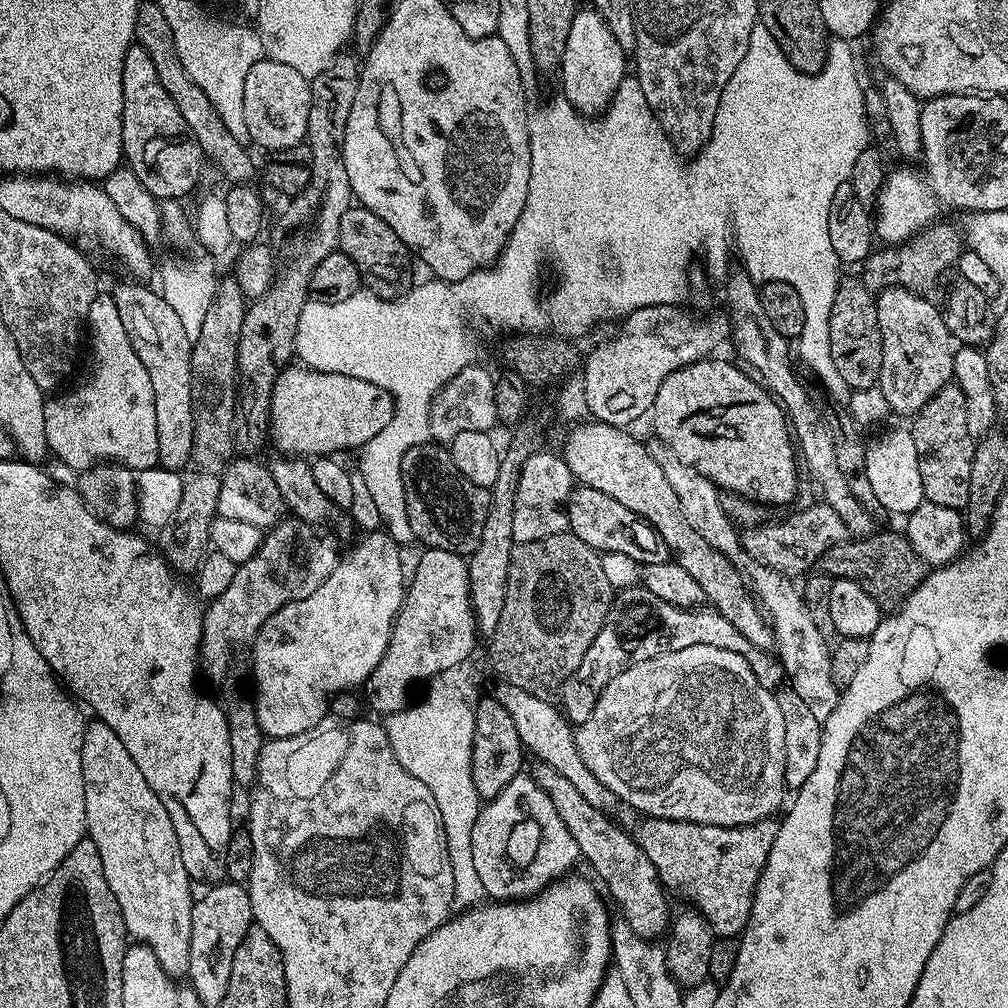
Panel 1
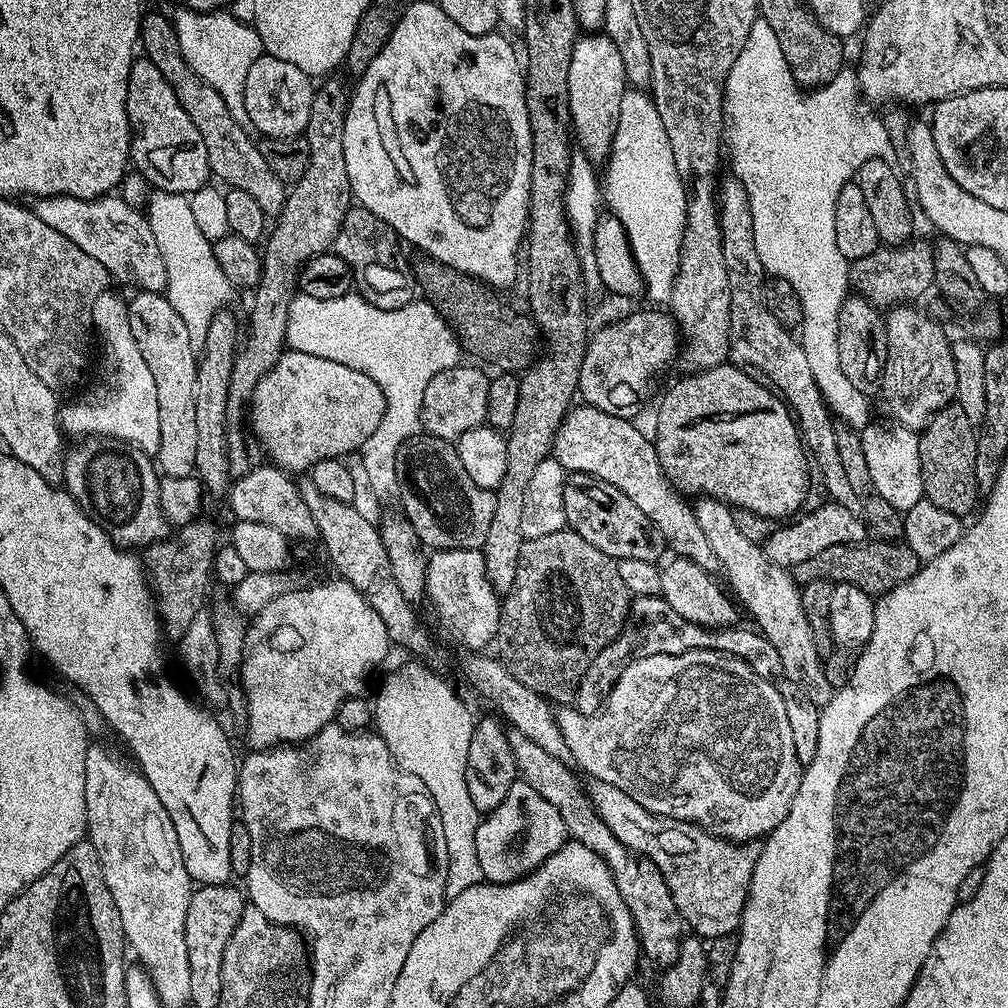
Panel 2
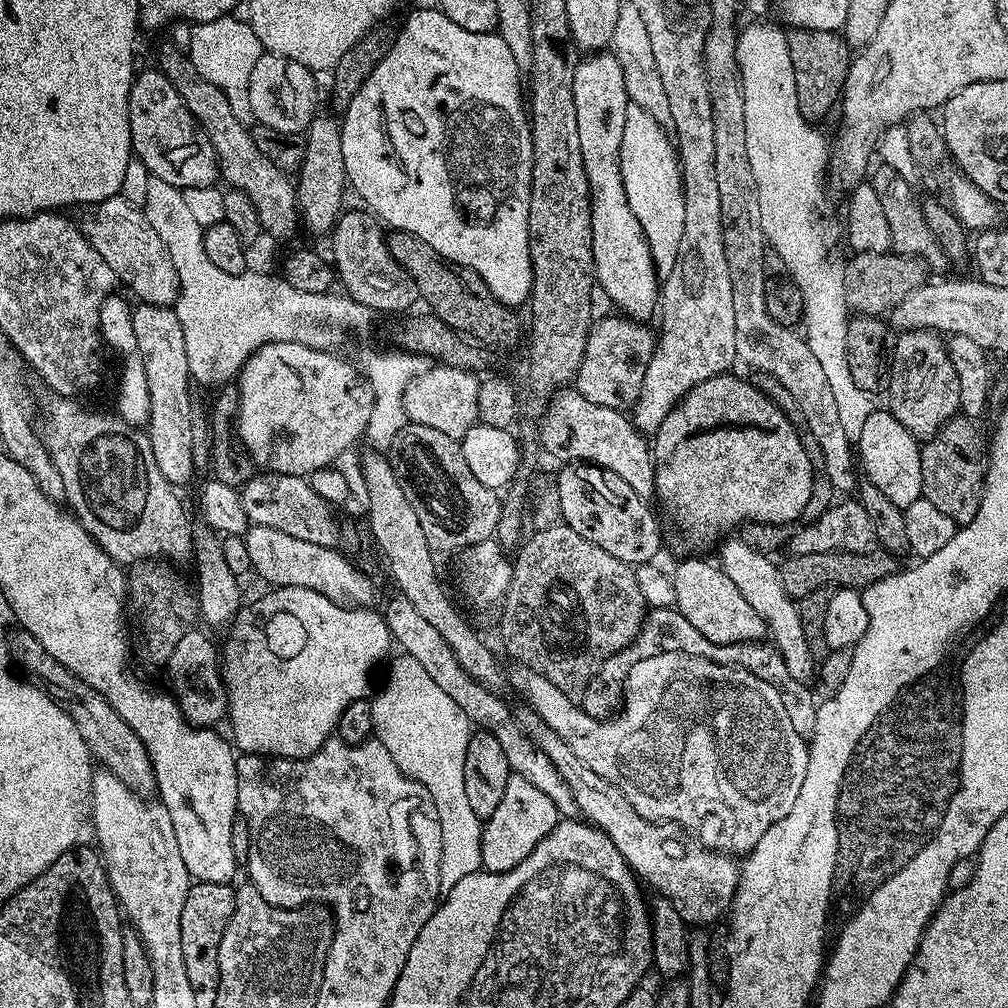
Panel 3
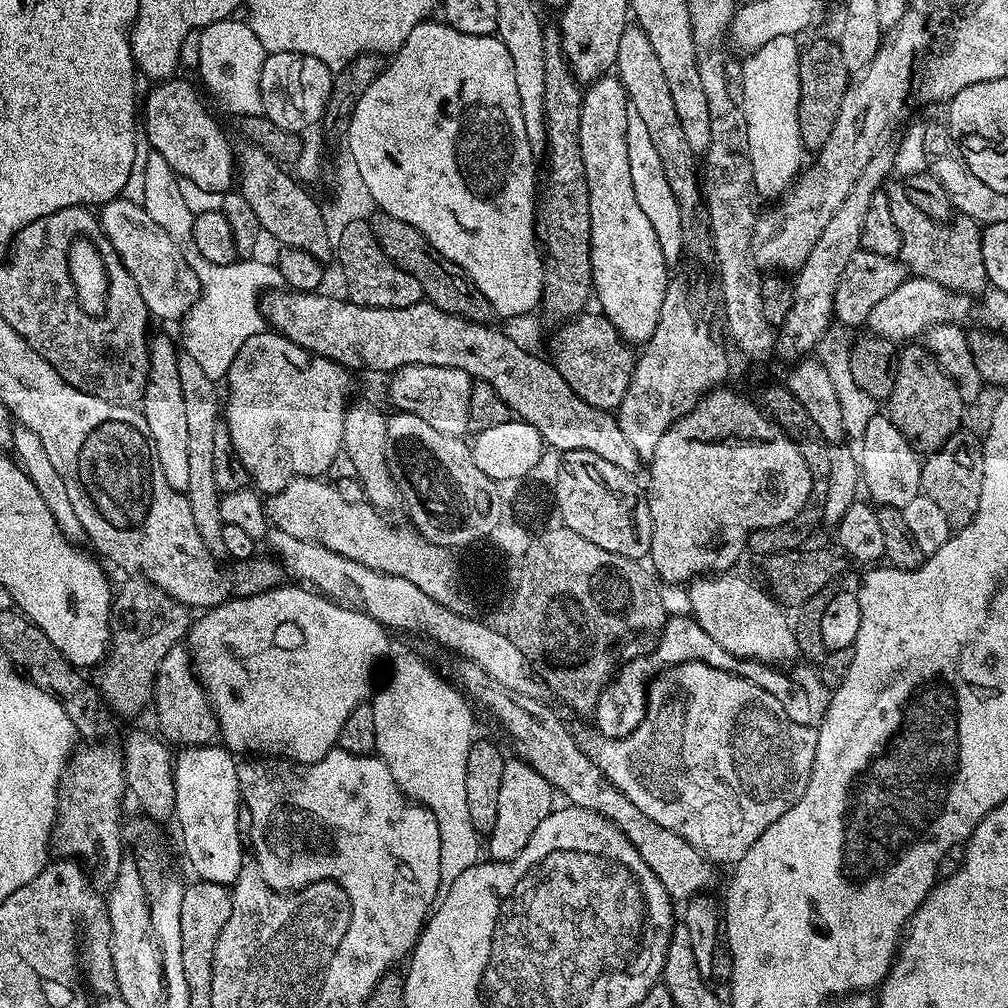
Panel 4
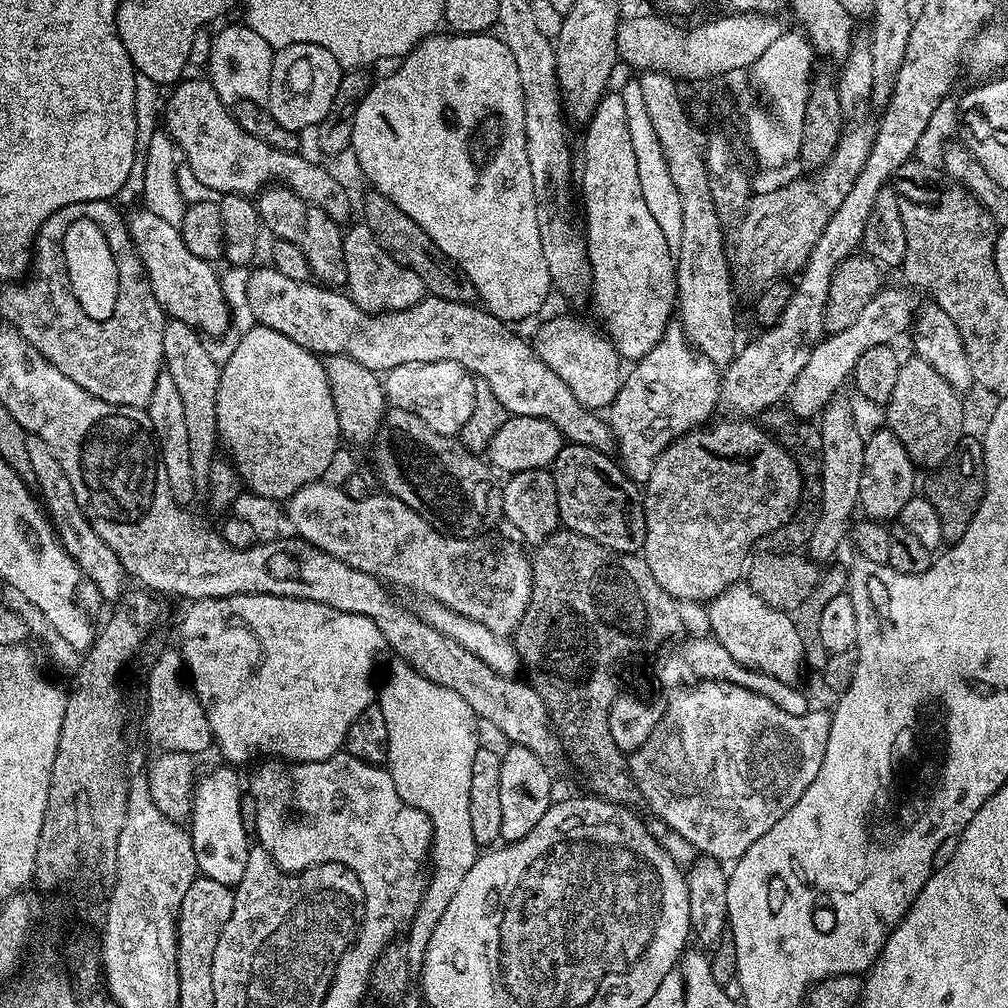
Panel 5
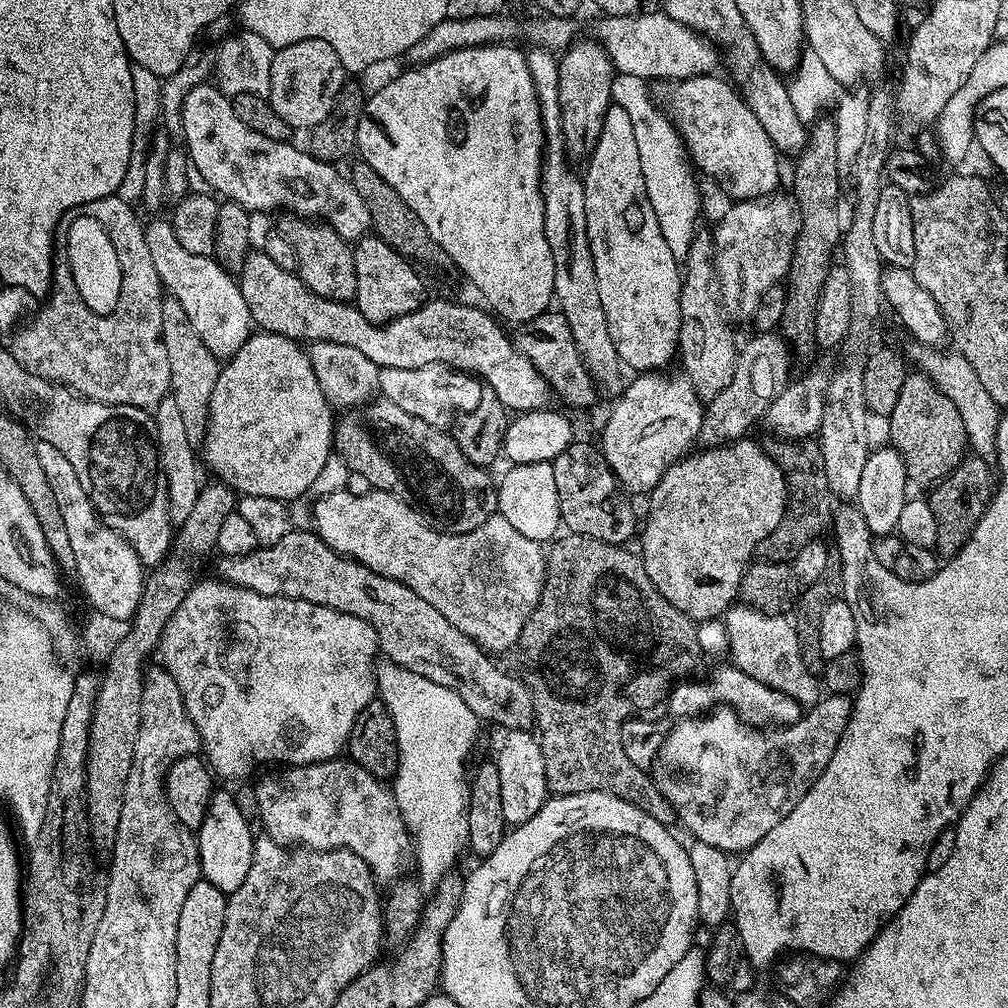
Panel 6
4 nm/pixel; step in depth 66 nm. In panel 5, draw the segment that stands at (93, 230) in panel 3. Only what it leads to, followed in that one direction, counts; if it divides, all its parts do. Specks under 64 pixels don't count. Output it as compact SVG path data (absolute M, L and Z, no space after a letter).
M147 210L129 211L126 223L132 245L148 273L150 290L164 307L165 313L171 319L186 322L205 337L220 336L224 331L229 331L230 313L220 285L220 276L212 269L215 267L209 261L194 258L194 254L186 250L186 242L182 242L179 227Z

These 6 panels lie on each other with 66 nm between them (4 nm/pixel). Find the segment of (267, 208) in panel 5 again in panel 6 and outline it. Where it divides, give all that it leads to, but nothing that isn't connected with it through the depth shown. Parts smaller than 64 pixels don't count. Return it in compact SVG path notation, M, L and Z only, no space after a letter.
M295 214L281 215L275 231L290 246L294 246L296 259L296 275L314 294L322 294L322 298L330 298L339 304L355 301L358 290L358 274L354 274L353 245L337 234L329 224L309 222Z

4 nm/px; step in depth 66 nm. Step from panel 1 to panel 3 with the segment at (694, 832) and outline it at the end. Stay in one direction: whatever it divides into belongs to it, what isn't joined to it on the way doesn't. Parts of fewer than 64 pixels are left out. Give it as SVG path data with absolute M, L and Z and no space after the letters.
M531 710L520 712L518 719L525 734L545 752L547 758L550 758L550 761L558 768L558 773L561 774L563 781L570 786L579 815L593 828L599 828L601 832L608 835L610 842L614 842L614 846L618 846L618 852L622 854L622 858L629 868L645 885L647 885L646 883L653 884L660 891L659 895L673 904L686 925L712 924L723 912L725 915L731 909L732 900L736 897L736 887L741 870L741 865L733 857L726 852L714 852L710 848L705 848L699 839L693 838L678 824L642 818L642 814L638 814L638 810L634 810L634 806L630 806L626 794L622 794L622 790L618 790L618 786L606 782L606 778L602 778L602 774L594 774L594 770L590 770L590 766L586 766L586 762L582 762L582 758L578 758L578 754L574 754L574 750L570 750L570 746L566 746L566 742L562 742L562 738L558 738L558 734L554 734L554 730L550 730L546 726L546 722L542 722L535 712Z

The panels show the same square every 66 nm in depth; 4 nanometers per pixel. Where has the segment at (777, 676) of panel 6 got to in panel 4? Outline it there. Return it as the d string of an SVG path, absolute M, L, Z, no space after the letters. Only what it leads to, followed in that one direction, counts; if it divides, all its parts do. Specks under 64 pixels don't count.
M713 574L697 578L687 585L693 620L722 650L730 650L743 660L757 660L773 666L788 666L797 659L793 621L785 609L767 591L755 588L736 574Z

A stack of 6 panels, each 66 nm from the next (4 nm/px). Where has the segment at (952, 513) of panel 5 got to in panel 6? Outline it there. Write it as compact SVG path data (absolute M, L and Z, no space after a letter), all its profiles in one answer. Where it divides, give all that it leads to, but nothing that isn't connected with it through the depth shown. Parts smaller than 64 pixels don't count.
M965 455L964 460L958 462L956 469L931 489L932 496L927 497L927 502L930 510L934 510L934 519L938 522L938 542L935 551L941 557L956 556L958 550L966 546L970 534L974 534L982 514L988 509L994 491L994 472L990 464L988 469L988 464L989 461L985 457Z

